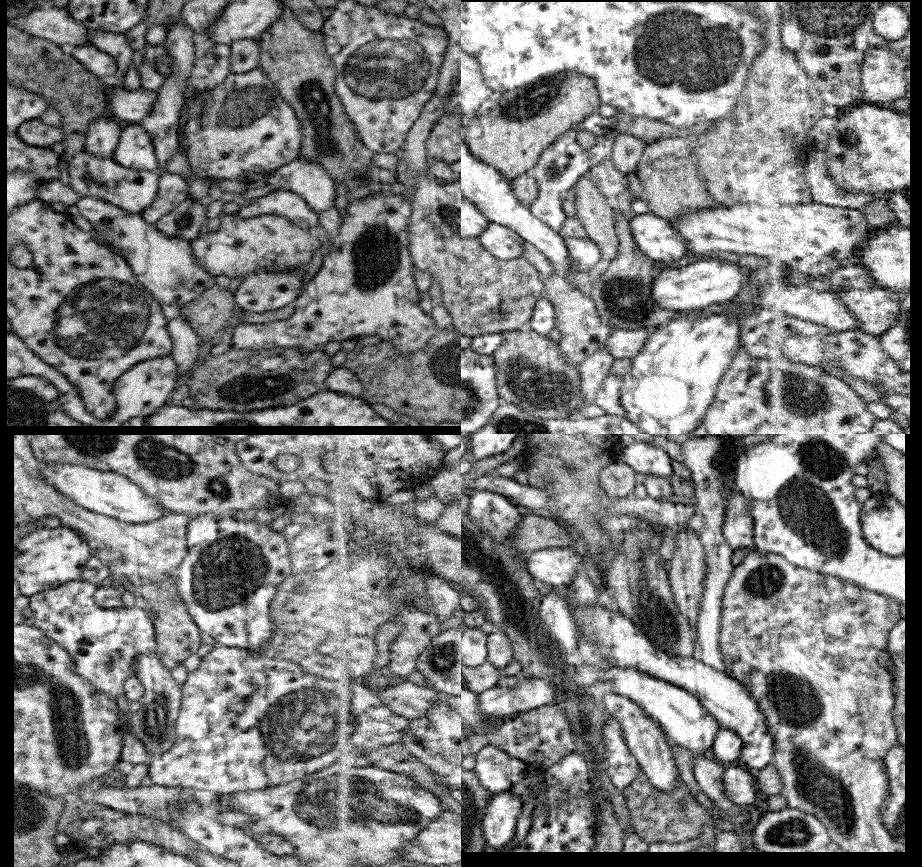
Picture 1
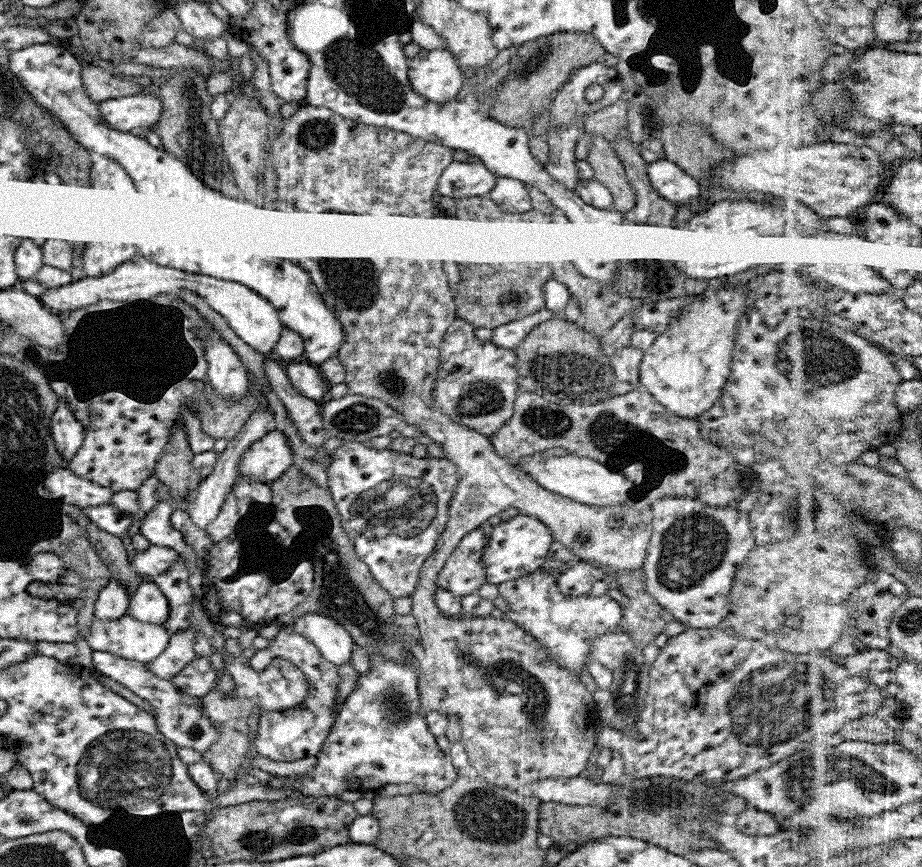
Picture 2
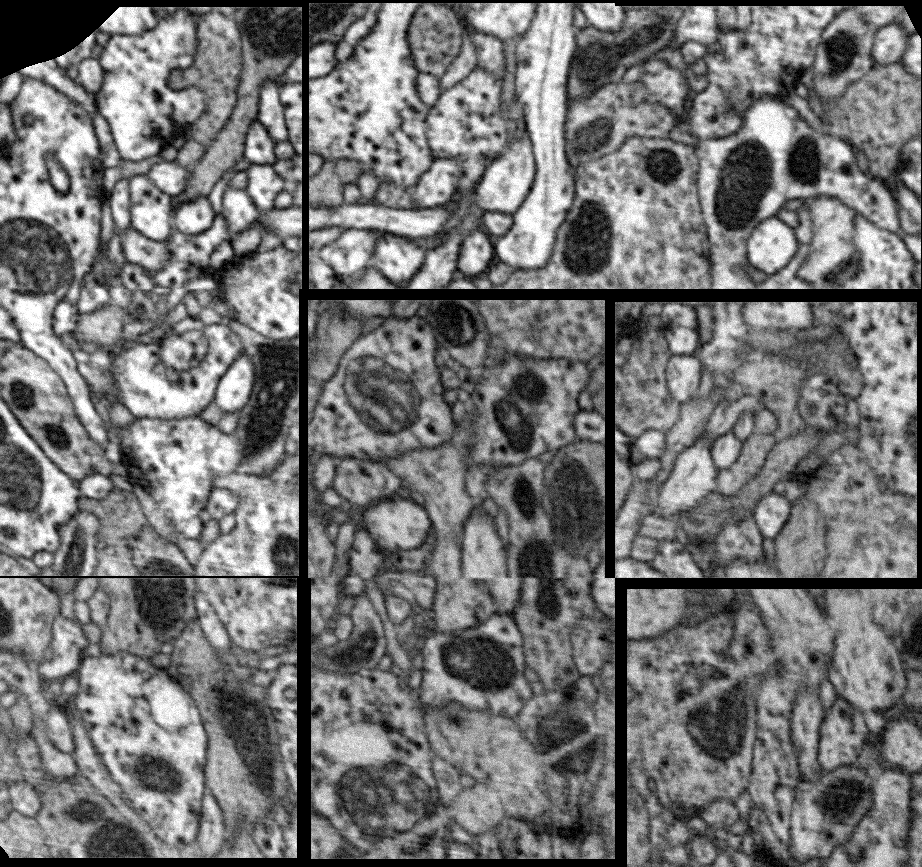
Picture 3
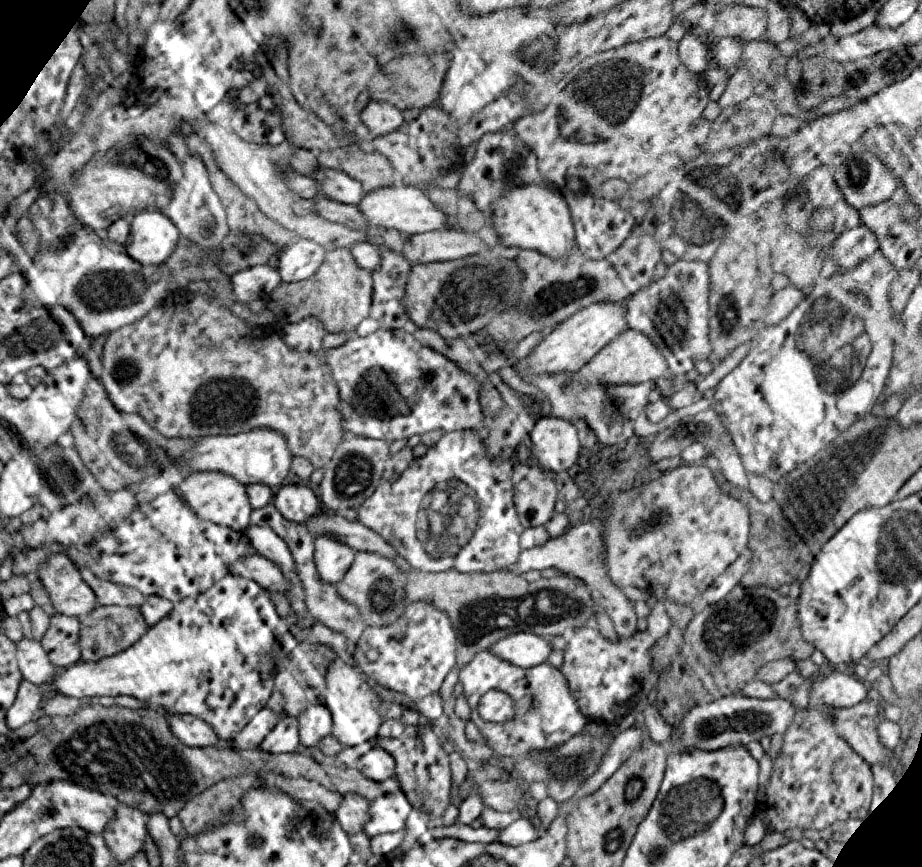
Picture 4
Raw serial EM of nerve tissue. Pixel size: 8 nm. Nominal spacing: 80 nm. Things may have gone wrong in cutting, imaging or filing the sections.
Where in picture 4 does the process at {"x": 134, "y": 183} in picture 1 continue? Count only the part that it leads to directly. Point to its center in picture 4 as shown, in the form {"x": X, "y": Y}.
{"x": 390, "y": 812}

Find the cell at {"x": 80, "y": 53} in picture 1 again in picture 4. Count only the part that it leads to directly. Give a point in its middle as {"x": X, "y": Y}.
{"x": 283, "y": 738}

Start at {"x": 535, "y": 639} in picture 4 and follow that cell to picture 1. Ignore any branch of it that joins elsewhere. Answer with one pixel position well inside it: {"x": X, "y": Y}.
{"x": 308, "y": 179}

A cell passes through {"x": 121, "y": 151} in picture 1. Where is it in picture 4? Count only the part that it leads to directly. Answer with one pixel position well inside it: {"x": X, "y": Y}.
{"x": 376, "y": 764}

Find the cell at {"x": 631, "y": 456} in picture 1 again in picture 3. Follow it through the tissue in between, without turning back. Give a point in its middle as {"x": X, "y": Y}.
{"x": 699, "y": 23}

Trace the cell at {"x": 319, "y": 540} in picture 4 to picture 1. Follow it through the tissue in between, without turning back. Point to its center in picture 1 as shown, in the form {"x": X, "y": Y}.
{"x": 250, "y": 15}

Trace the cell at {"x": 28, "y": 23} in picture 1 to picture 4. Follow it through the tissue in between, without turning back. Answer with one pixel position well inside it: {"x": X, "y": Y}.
{"x": 253, "y": 736}

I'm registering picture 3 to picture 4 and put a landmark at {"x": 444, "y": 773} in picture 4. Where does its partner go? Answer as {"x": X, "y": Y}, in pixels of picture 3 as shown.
{"x": 156, "y": 279}

